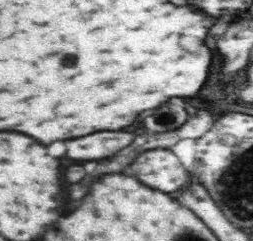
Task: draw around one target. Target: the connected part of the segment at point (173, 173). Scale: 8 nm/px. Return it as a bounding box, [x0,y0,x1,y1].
[131,150,189,192]

